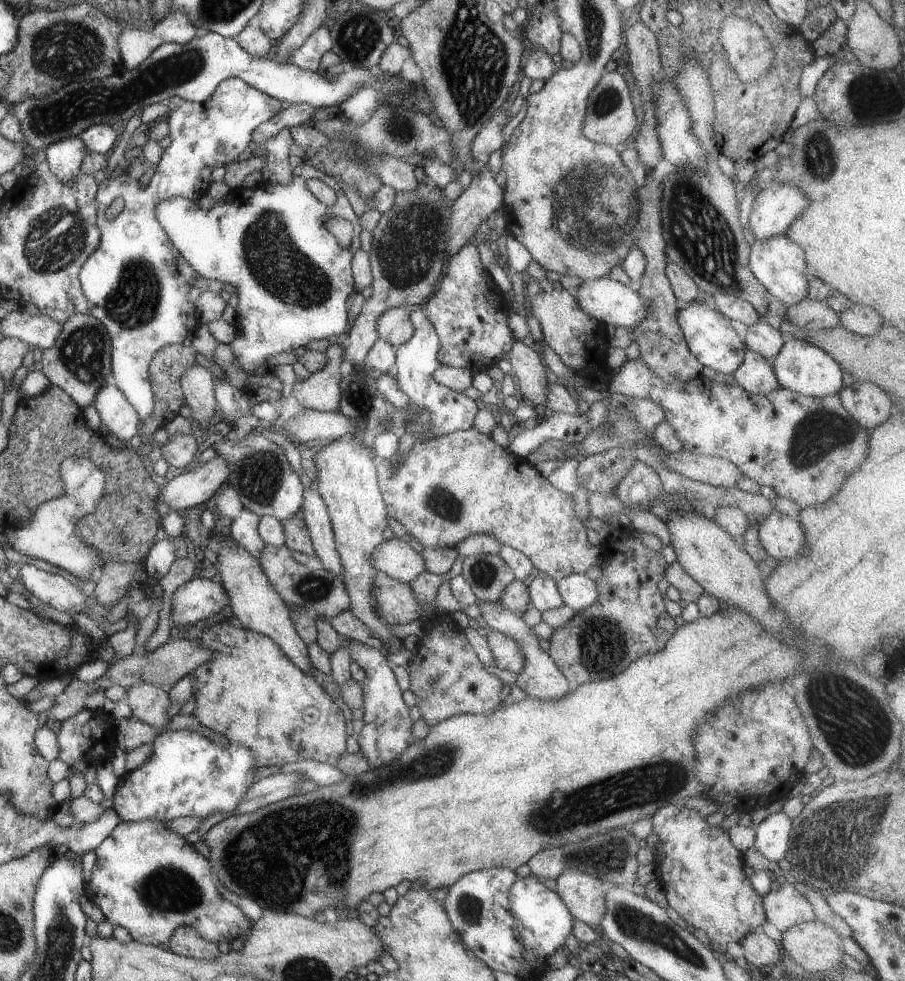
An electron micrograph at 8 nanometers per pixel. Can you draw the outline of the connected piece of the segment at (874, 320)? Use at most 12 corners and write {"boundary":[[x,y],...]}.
{"boundary":[[865,305],[839,314],[840,326],[859,336],[874,335],[883,317]]}

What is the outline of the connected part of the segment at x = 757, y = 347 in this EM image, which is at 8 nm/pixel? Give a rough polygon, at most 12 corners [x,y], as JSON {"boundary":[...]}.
{"boundary":[[759,321],[746,329],[748,351],[772,359],[787,337]]}

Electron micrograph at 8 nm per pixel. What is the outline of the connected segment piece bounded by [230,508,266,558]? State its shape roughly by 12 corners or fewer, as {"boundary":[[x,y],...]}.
{"boundary":[[243,508],[231,523],[231,538],[259,558],[266,546],[261,517]]}

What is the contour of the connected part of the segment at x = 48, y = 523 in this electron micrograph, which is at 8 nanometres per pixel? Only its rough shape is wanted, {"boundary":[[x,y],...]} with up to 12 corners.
{"boundary":[[92,460],[60,463],[64,492],[5,528],[11,548],[82,579],[104,562],[73,519],[99,506]]}

